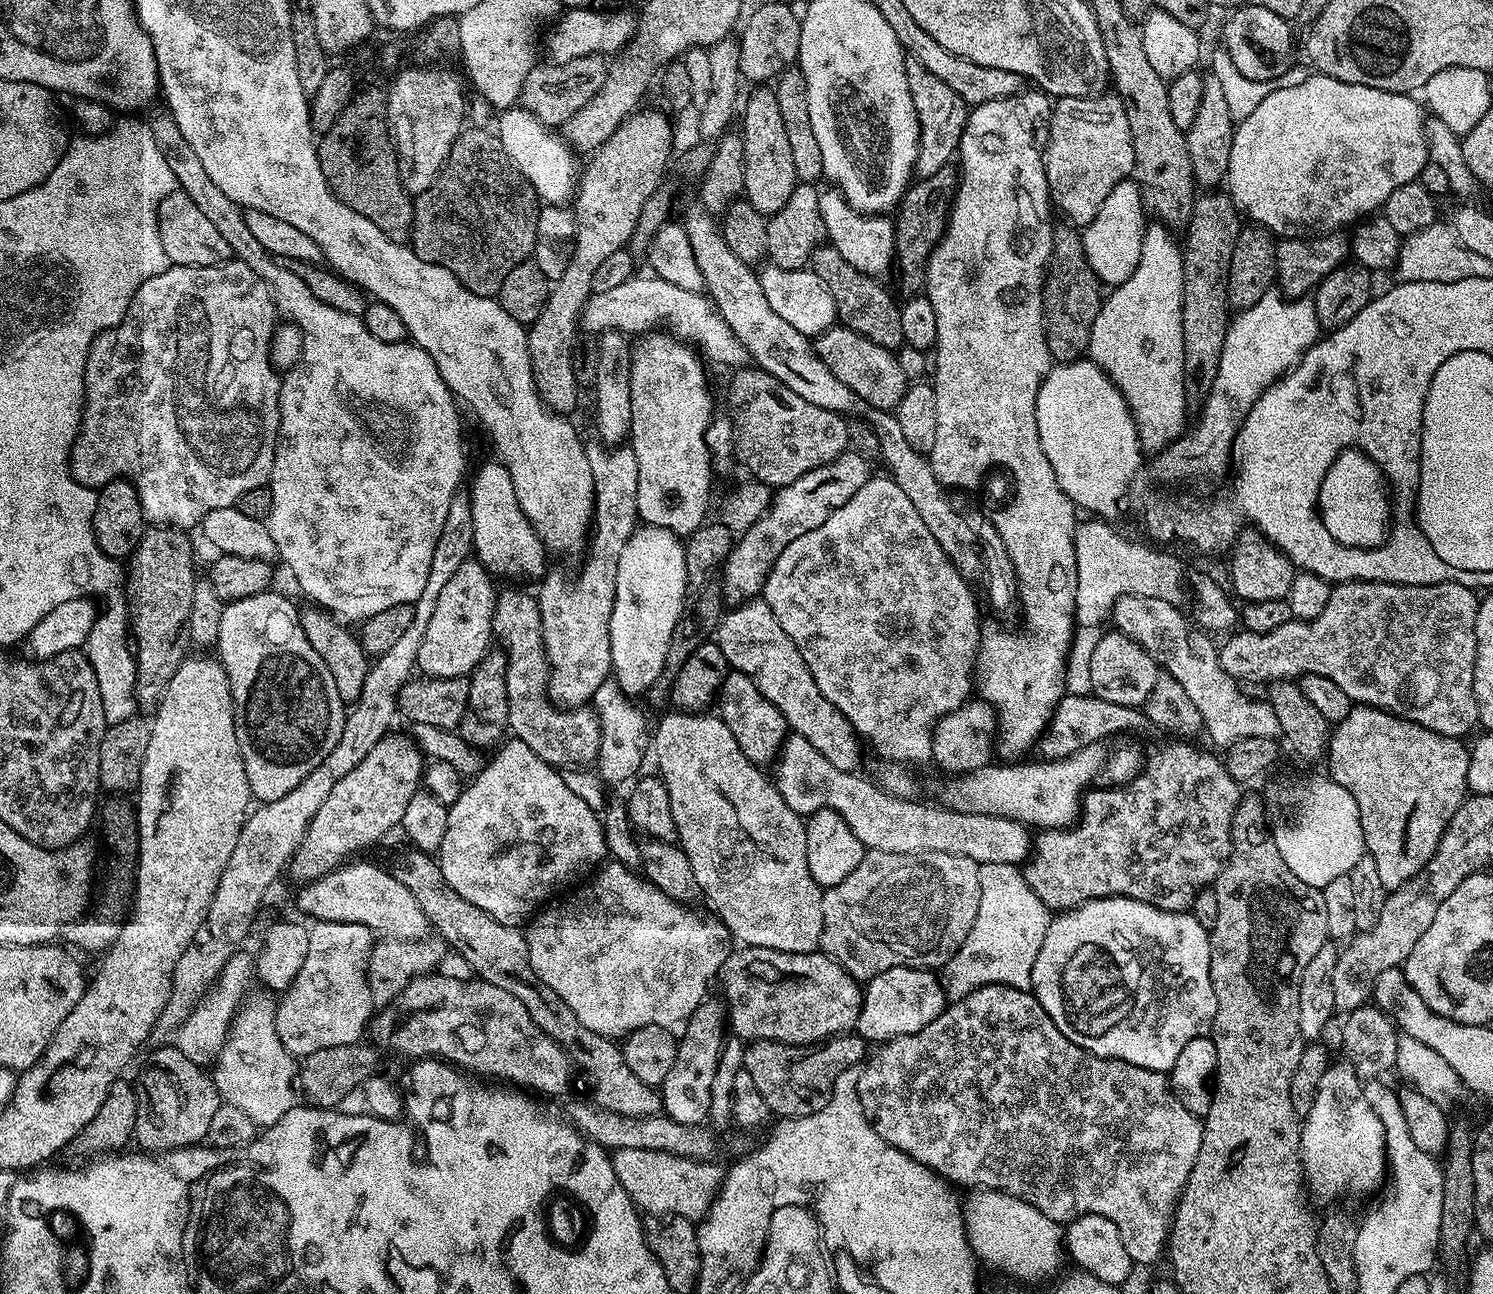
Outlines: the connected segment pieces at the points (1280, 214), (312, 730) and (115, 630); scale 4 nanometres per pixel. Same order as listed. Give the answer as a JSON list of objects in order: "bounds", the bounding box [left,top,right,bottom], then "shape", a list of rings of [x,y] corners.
[{"bounds":[1226,74,1428,238],"shape":[[[1311,74],[1301,84],[1288,84],[1285,88],[1273,87],[1271,94],[1254,109],[1250,118],[1235,125],[1230,146],[1230,166],[1226,177],[1226,191],[1232,197],[1236,211],[1248,216],[1253,225],[1267,228],[1280,238],[1312,238],[1317,234],[1327,234],[1343,229],[1343,224],[1355,225],[1361,218],[1368,218],[1383,209],[1386,198],[1398,190],[1398,186],[1413,183],[1419,177],[1428,159],[1428,139],[1426,138],[1426,112],[1415,95],[1402,92],[1387,92],[1361,84],[1347,84],[1323,74]]]},{"bounds":[214,590,345,802],"shape":[[[269,590],[250,598],[227,601],[222,610],[222,622],[214,628],[216,644],[220,647],[218,659],[230,682],[238,746],[246,766],[246,778],[253,797],[260,802],[278,800],[289,794],[323,762],[342,738],[345,701],[340,699],[330,670],[326,670],[314,646],[306,642],[300,613],[301,609],[295,608],[286,597],[279,596],[276,590]]]},{"bounds":[86,603,137,725],"shape":[[[123,603],[102,611],[96,617],[86,641],[86,655],[92,664],[94,674],[98,678],[98,686],[102,694],[104,716],[109,725],[128,720],[137,715],[136,703],[136,662],[133,649],[130,647],[130,625],[128,614]]]}]

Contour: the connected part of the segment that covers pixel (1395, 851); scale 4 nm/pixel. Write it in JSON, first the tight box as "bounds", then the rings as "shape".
{"bounds":[1327,704,1469,890],"shape":[[[1365,704],[1353,706],[1346,718],[1331,729],[1328,737],[1327,775],[1338,786],[1346,786],[1358,802],[1358,818],[1362,818],[1362,834],[1367,855],[1374,858],[1378,875],[1385,890],[1402,886],[1414,878],[1426,866],[1450,822],[1454,810],[1466,799],[1468,792],[1469,745],[1455,736],[1443,736],[1434,730],[1426,730],[1396,716]]]}

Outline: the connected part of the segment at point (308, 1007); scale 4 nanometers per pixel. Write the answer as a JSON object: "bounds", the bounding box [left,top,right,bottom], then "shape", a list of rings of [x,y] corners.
{"bounds":[276,920,374,1058],"shape":[[[318,920],[308,928],[306,962],[302,962],[298,978],[294,978],[294,982],[282,993],[276,1004],[278,1038],[289,1054],[305,1058],[328,1047],[355,1044],[363,1032],[365,1035],[374,1015],[370,986],[367,985],[368,963],[373,945],[374,933],[366,926],[358,926],[354,922]]]}

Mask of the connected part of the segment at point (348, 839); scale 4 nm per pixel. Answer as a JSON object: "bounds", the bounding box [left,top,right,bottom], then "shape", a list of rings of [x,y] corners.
{"bounds":[286,734,426,886],"shape":[[[387,734],[382,737],[376,746],[362,760],[350,774],[339,779],[333,790],[327,795],[326,802],[322,803],[314,818],[310,821],[305,832],[304,840],[296,848],[289,861],[286,872],[297,880],[297,885],[305,886],[320,880],[326,874],[330,874],[335,868],[341,867],[345,862],[351,861],[355,852],[364,852],[372,848],[392,827],[399,825],[406,814],[406,806],[410,806],[410,798],[414,798],[416,792],[421,791],[422,777],[426,767],[426,756],[417,747],[412,738],[400,734]]]}

